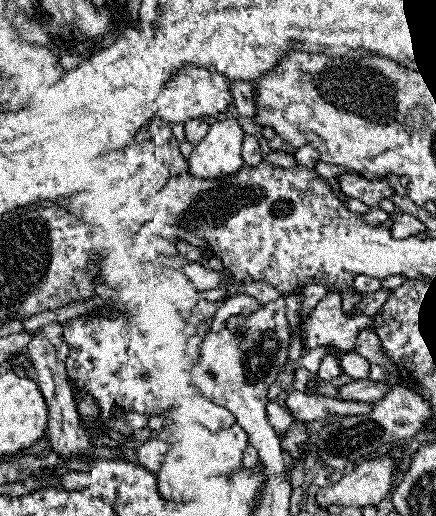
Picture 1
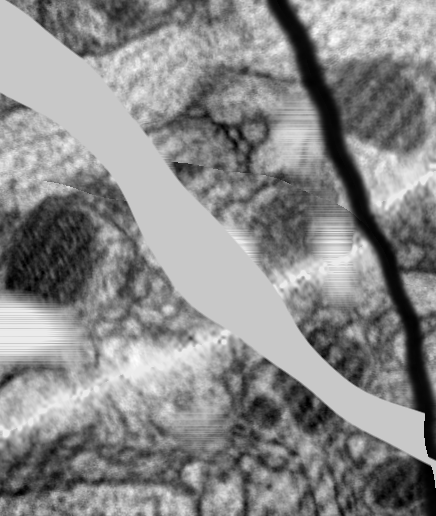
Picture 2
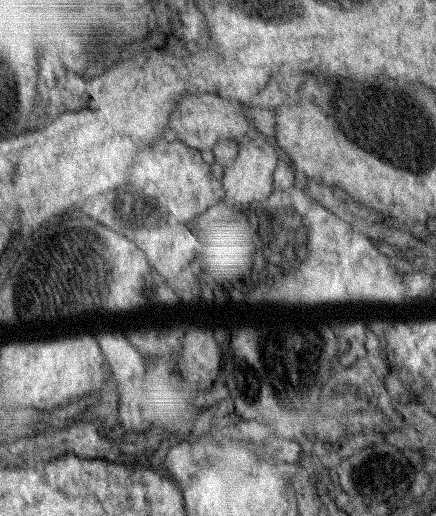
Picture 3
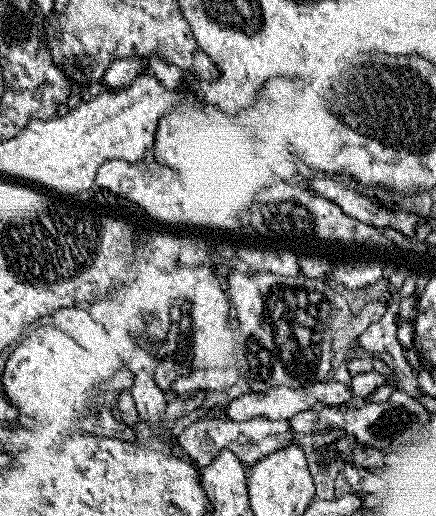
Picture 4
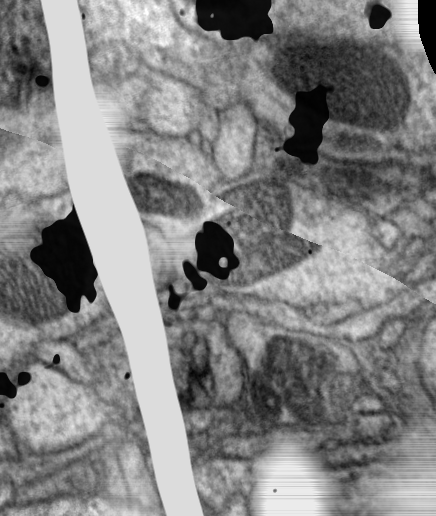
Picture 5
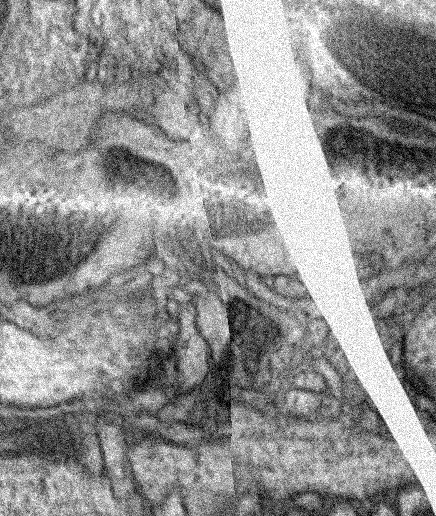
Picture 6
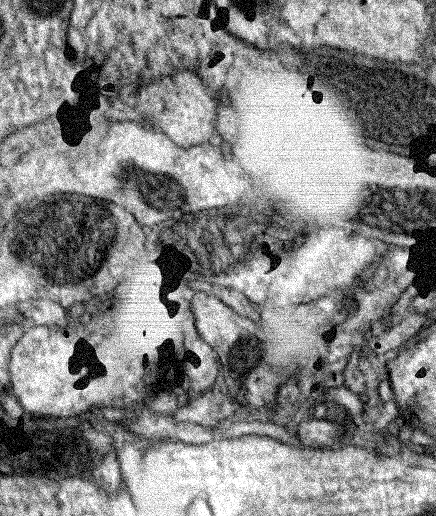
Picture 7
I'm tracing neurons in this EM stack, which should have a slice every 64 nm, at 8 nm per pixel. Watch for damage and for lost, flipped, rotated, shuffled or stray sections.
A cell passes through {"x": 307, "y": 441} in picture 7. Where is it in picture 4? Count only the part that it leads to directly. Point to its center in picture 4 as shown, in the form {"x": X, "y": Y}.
{"x": 362, "y": 385}

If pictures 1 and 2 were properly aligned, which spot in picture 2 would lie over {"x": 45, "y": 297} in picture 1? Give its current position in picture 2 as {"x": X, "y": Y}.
{"x": 78, "y": 300}

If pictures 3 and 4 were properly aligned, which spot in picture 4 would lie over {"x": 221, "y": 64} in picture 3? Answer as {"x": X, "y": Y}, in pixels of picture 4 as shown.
{"x": 208, "y": 77}

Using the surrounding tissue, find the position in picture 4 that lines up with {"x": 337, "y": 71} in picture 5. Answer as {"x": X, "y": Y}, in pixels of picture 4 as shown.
{"x": 368, "y": 82}

